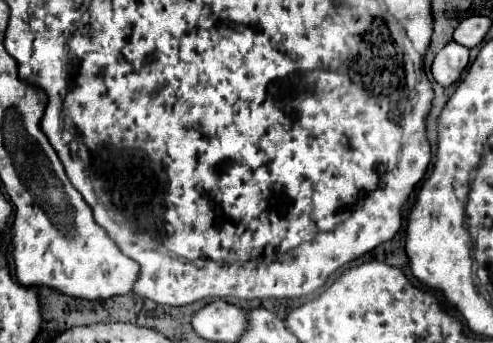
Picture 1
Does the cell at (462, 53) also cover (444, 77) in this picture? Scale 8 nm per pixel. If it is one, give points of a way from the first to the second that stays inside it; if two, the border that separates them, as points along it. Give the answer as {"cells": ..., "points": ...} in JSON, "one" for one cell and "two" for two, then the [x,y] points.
{"cells":"one","points":[[454,55],[452,72]]}

